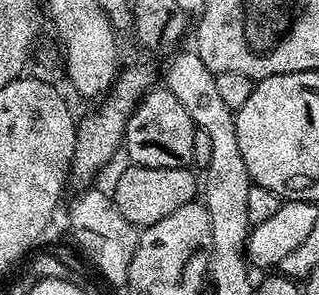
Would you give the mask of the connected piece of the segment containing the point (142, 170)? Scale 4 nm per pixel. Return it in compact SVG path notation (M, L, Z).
M135 164L125 165L125 170L116 178L116 187L110 194L110 201L130 225L137 228L153 226L158 220L170 216L182 208L182 204L190 204L198 198L198 178L191 173L189 167L182 168L146 168Z

